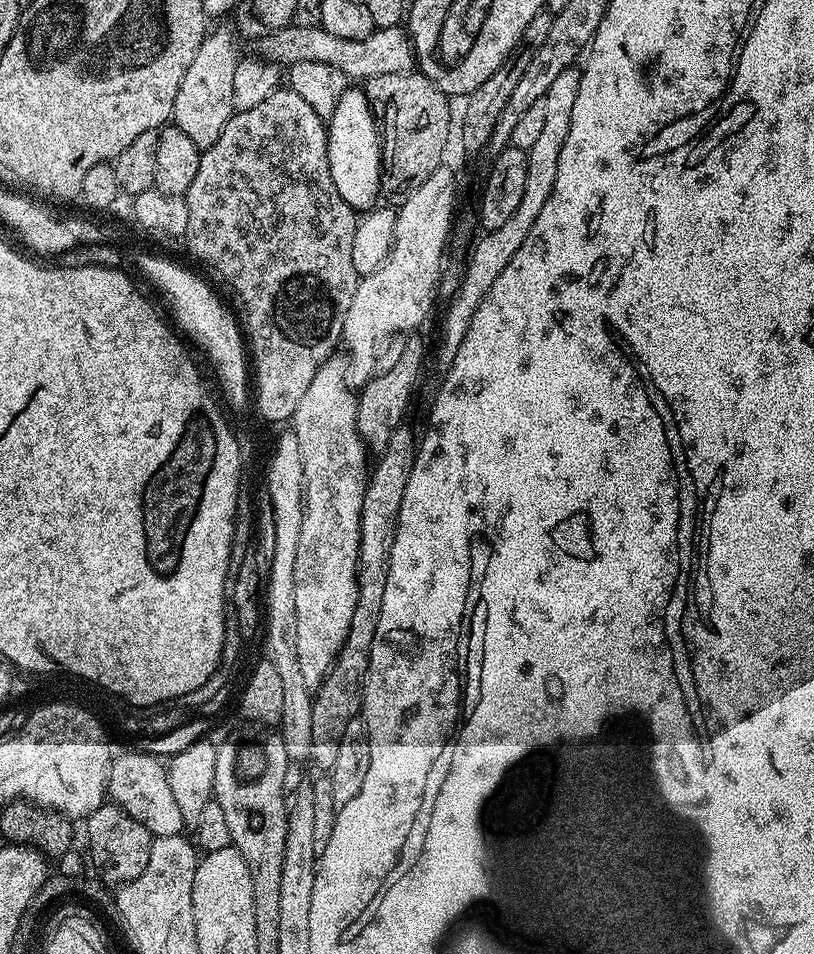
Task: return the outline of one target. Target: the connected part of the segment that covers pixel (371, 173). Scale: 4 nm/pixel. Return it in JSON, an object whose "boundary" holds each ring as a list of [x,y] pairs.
{"boundary":[[[349,86],[338,98],[338,106],[334,106],[334,114],[326,122],[328,130],[328,161],[330,162],[330,178],[334,178],[334,186],[338,194],[346,198],[351,208],[357,213],[363,214],[375,207],[381,199],[380,194],[380,170],[382,167],[382,132],[378,127],[378,121],[372,115],[372,107],[366,98],[363,87]]]}

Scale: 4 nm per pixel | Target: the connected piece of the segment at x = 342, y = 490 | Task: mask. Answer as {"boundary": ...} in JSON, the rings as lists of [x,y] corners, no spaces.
{"boundary":[[[330,358],[314,374],[314,380],[310,386],[306,386],[306,394],[302,394],[302,402],[298,402],[298,410],[294,410],[290,421],[291,435],[298,438],[298,447],[302,449],[302,470],[304,471],[304,517],[302,518],[302,531],[298,537],[298,558],[294,561],[294,614],[298,618],[298,667],[302,669],[302,679],[309,690],[320,687],[321,682],[327,678],[332,669],[332,663],[344,647],[344,639],[350,630],[350,618],[354,618],[354,606],[358,602],[358,582],[356,571],[358,570],[358,554],[360,553],[360,515],[362,514],[362,498],[368,485],[370,475],[370,460],[368,464],[369,449],[358,434],[356,425],[356,401],[357,393],[353,391],[346,375],[346,364],[343,359]]]}

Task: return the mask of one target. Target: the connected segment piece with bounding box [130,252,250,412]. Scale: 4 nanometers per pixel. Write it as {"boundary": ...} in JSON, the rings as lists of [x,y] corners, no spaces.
{"boundary":[[[134,252],[130,260],[162,294],[172,312],[171,319],[177,324],[175,327],[204,352],[212,366],[223,405],[234,412],[244,411],[250,404],[250,364],[243,331],[235,313],[231,313],[218,298],[209,281],[204,282],[186,267],[150,252]]]}

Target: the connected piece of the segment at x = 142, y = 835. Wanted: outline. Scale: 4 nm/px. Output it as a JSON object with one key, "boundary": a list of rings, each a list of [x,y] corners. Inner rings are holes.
{"boundary":[[[111,802],[98,806],[86,817],[88,824],[88,856],[96,867],[95,875],[105,885],[119,886],[138,878],[142,870],[146,870],[146,862],[150,860],[150,846],[154,839],[150,830],[142,826],[130,814],[126,814]]]}

